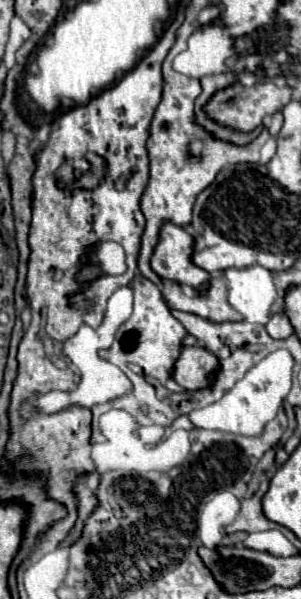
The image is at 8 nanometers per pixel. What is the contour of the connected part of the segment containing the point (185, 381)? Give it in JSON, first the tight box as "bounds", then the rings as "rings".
{"bounds":[172,345,218,389],"rings":[[[202,345],[194,347],[182,347],[174,367],[172,367],[172,379],[188,389],[202,389],[210,385],[210,373],[216,369],[218,359],[208,353]]]}

